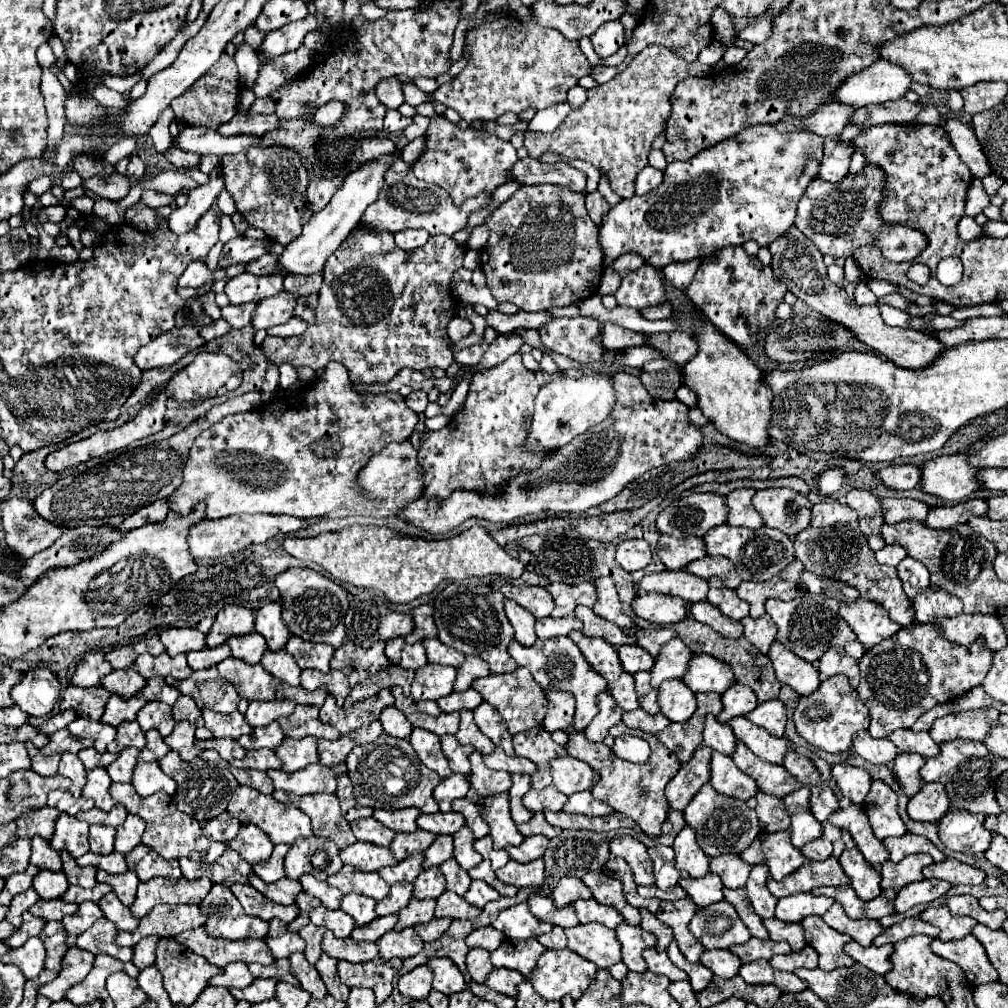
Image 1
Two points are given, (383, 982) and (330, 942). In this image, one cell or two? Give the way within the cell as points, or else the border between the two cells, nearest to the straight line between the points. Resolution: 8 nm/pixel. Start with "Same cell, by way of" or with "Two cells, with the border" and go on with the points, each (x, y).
Two cells, with the border (338, 960), (347, 960), (351, 963), (360, 963), (372, 961), (373, 959), (376, 959), (379, 956)

